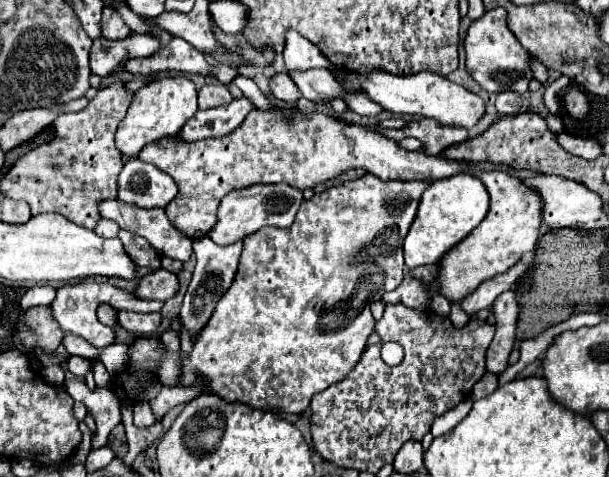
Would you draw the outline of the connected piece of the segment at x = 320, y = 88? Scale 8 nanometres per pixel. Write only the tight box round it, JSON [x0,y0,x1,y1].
[290,69,344,103]

